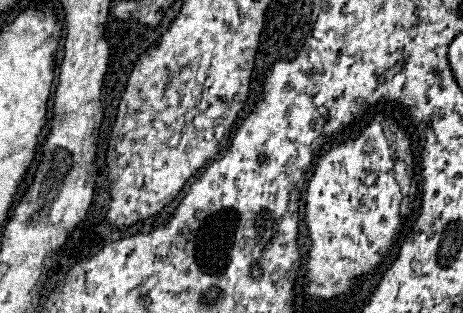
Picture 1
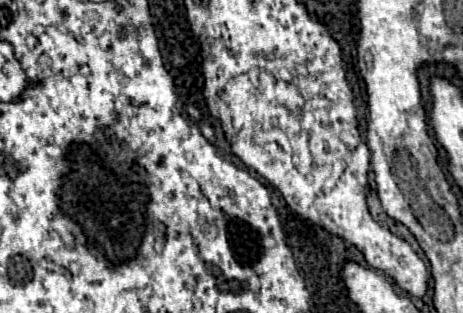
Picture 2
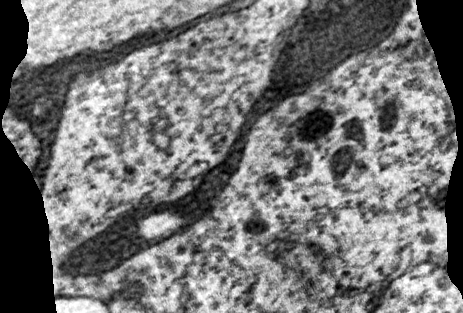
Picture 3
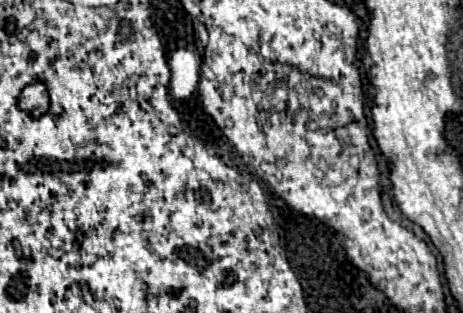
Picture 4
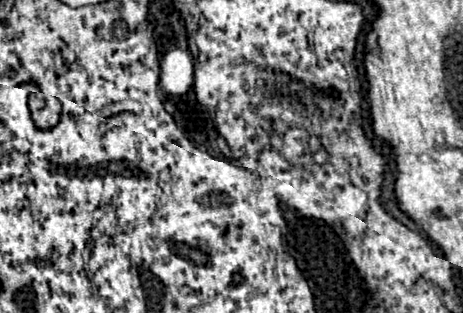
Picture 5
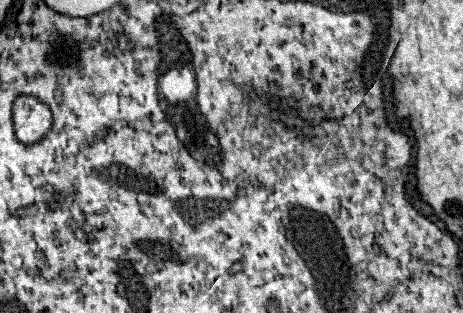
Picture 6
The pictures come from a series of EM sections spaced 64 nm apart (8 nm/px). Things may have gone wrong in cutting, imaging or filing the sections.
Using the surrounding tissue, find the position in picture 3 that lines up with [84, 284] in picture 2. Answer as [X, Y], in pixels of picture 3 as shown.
[388, 272]

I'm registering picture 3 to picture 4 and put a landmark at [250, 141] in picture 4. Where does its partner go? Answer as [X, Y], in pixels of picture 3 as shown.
[212, 142]

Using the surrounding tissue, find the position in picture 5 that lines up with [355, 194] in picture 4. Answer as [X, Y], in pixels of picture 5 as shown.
[347, 191]

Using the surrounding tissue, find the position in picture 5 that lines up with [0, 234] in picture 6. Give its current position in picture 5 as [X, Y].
[15, 228]

